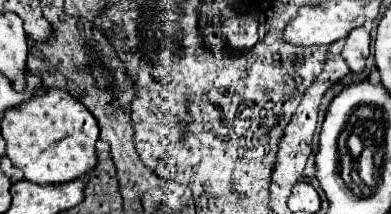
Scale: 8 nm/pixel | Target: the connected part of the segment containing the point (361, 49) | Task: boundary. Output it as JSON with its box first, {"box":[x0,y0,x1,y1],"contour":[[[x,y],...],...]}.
{"box":[342,28,370,74],"contour":[[[356,28],[346,36],[346,44],[342,48],[342,58],[346,60],[348,68],[354,74],[360,74],[364,70],[364,64],[368,58],[368,46],[370,46],[370,34],[364,28]]]}

